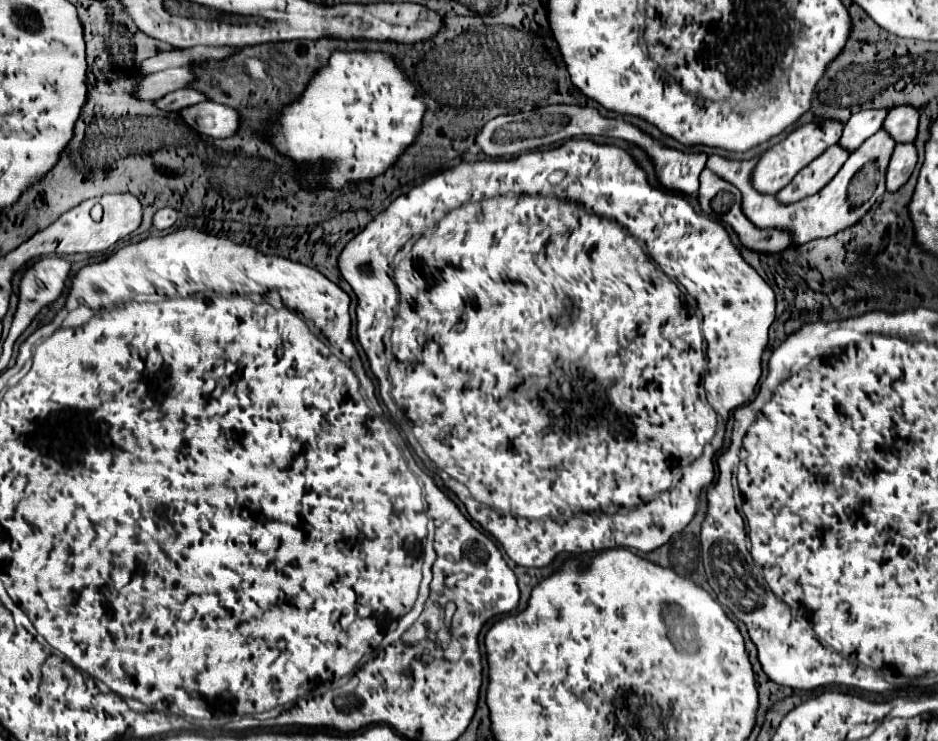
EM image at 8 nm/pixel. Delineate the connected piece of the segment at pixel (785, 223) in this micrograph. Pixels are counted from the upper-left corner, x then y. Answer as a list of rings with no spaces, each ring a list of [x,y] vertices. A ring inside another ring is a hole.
[[[879,129],[873,137],[869,137],[865,143],[861,143],[849,155],[849,159],[839,169],[839,173],[819,193],[809,195],[803,201],[797,201],[791,205],[783,205],[777,199],[777,195],[759,193],[753,187],[751,175],[753,175],[753,169],[755,169],[759,157],[735,161],[735,159],[727,159],[721,155],[711,155],[707,161],[707,167],[713,173],[717,173],[719,177],[723,177],[725,181],[739,187],[739,191],[743,193],[743,211],[745,211],[745,215],[749,215],[749,219],[753,223],[757,223],[757,227],[785,227],[787,231],[793,231],[793,245],[803,245],[803,243],[809,243],[811,239],[829,237],[833,233],[857,223],[869,211],[869,207],[875,203],[875,199],[885,193],[885,173],[887,173],[887,165],[889,165],[895,145],[897,145],[895,139],[885,129]]]

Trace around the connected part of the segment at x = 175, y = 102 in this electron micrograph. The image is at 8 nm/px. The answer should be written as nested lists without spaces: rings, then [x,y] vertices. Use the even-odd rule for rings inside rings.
[[[189,87],[189,89],[173,91],[173,93],[165,95],[163,99],[159,99],[159,101],[155,101],[155,103],[157,103],[157,107],[161,107],[161,109],[165,109],[165,111],[181,111],[181,109],[185,109],[185,107],[191,107],[191,105],[195,105],[195,103],[203,103],[203,101],[207,101],[207,99],[209,99],[207,95],[203,95],[201,91]]]

